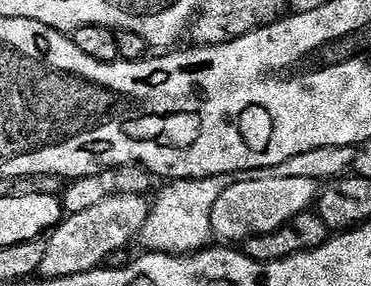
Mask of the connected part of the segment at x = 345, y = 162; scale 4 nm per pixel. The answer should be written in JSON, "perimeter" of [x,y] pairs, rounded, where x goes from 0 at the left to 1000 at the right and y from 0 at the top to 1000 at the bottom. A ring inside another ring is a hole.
{"perimeter":[[[863,510],[863,524],[830,524],[830,538],[798,538],[755,580],[633,601],[615,615],[563,615],[536,629],[472,629],[445,647],[447,661],[412,703],[399,755],[377,815],[385,871],[394,881],[456,881],[461,895],[509,895],[515,881],[539,881],[569,864],[580,836],[571,804],[571,720],[582,720],[593,678],[615,664],[631,636],[668,636],[701,622],[841,622],[860,636],[908,629],[935,612],[954,580],[954,517],[916,510]]]}

